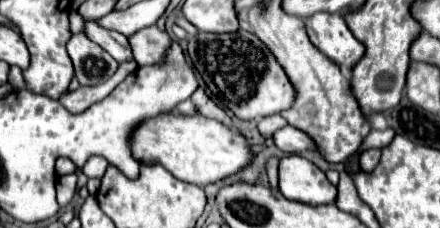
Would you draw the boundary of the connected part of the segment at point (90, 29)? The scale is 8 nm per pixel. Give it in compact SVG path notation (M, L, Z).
M84 22L84 32L92 42L98 42L98 46L102 46L108 54L112 54L114 60L124 62L132 58L130 42L124 34L116 30L106 30L98 22Z

